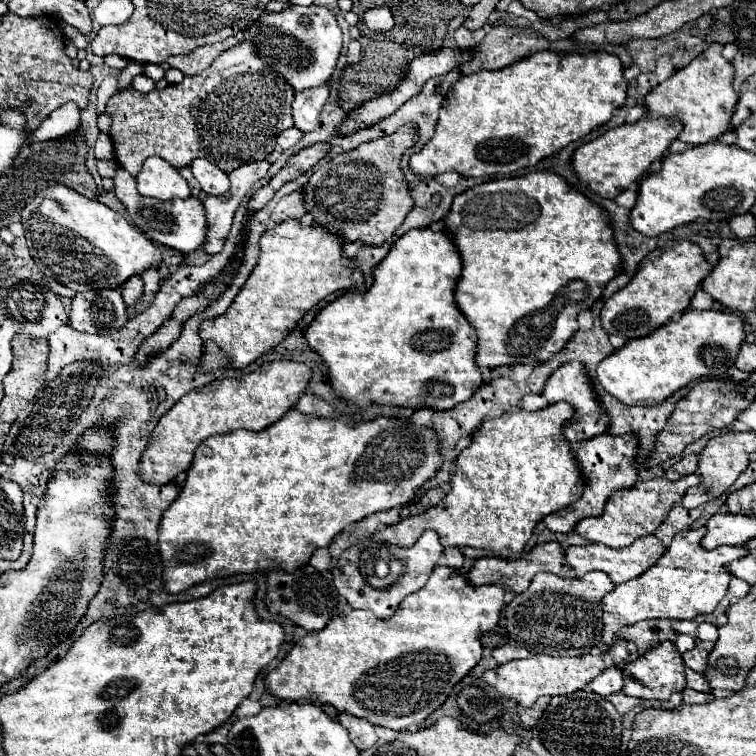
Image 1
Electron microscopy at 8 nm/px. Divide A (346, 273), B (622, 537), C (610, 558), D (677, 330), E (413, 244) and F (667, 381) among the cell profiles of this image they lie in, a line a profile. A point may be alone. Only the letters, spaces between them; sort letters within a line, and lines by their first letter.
A
B
C
D F
E

